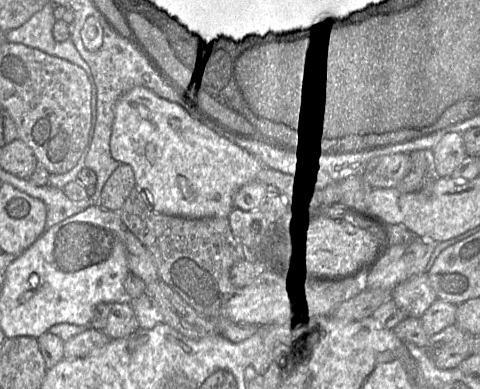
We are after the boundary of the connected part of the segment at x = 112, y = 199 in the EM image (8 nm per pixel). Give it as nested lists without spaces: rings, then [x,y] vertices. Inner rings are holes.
[[[120,164],[103,186],[97,205],[106,210],[119,212],[134,188],[135,176],[131,166]]]

